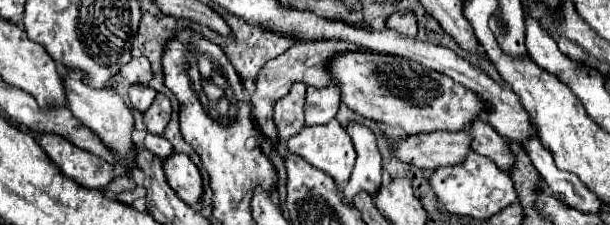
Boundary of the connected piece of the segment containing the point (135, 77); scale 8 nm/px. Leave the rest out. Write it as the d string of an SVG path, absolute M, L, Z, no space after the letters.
M146 56L132 58L132 60L120 70L120 76L122 76L124 80L128 80L130 84L134 84L134 82L142 82L142 84L146 84L146 82L152 78L150 62L146 60Z

